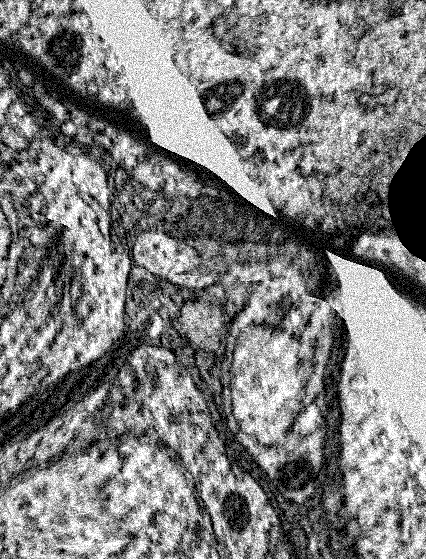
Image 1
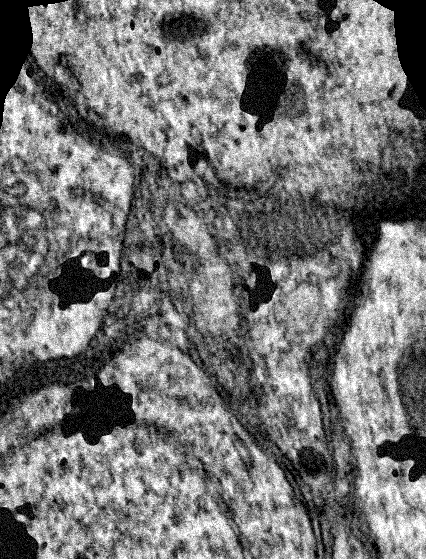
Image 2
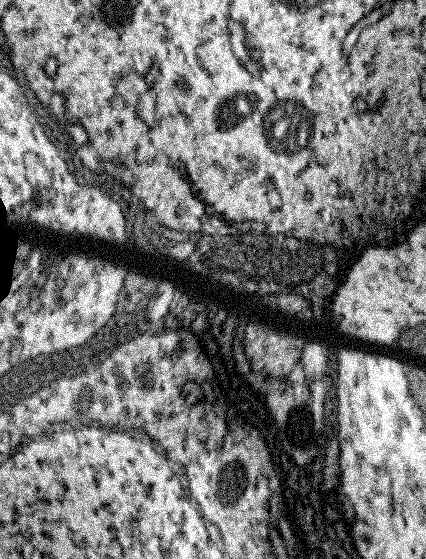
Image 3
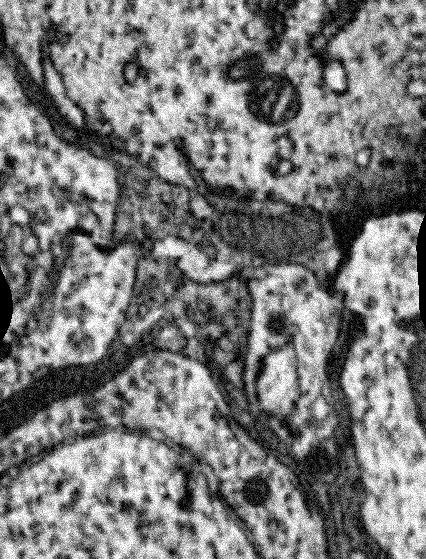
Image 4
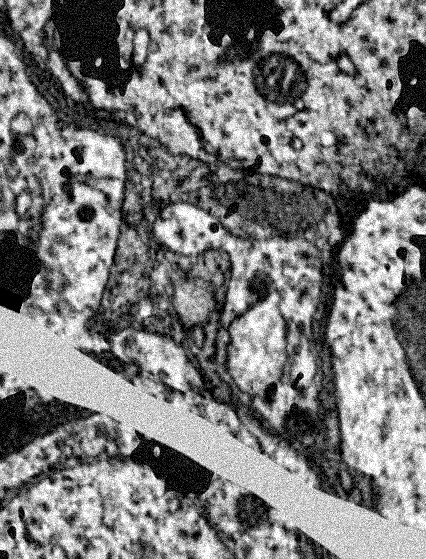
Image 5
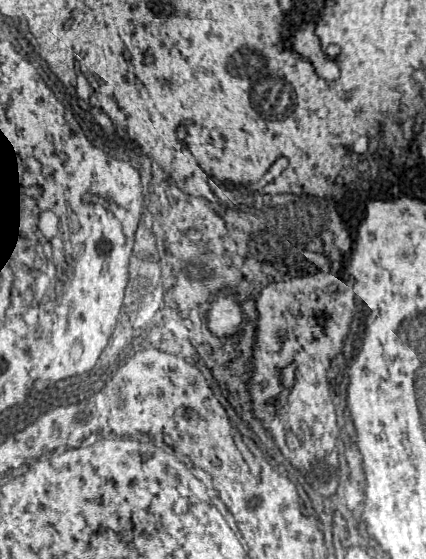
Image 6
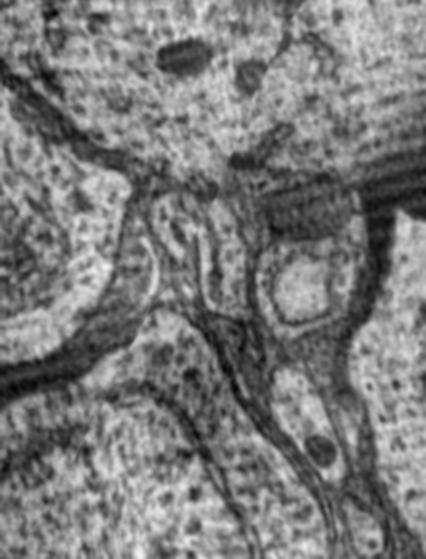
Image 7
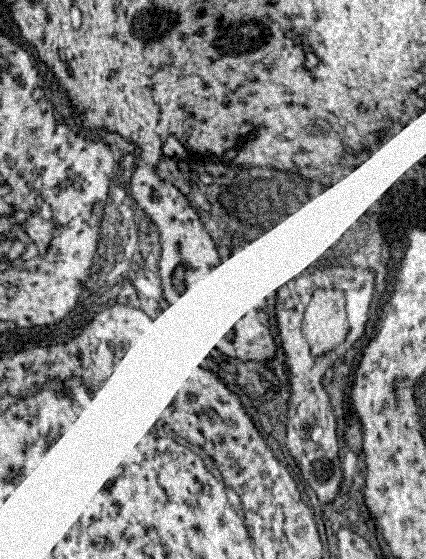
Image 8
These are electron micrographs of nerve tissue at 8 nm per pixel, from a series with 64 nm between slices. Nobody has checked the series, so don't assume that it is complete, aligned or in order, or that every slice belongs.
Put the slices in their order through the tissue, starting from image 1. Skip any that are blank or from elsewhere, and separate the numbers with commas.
1, 3, 5, 4, 6, 2, 8, 7

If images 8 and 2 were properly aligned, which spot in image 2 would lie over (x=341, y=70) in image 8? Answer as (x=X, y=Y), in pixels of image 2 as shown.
(x=355, y=87)

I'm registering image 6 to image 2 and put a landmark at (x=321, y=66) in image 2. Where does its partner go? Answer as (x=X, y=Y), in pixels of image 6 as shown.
(x=305, y=62)

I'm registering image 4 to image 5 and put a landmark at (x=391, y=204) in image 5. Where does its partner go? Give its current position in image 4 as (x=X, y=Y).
(x=387, y=222)

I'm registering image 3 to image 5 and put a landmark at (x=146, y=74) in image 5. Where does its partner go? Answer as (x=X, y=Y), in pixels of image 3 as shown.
(x=154, y=117)

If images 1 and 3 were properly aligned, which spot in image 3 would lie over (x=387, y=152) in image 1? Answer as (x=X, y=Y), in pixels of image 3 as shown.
(x=389, y=168)

